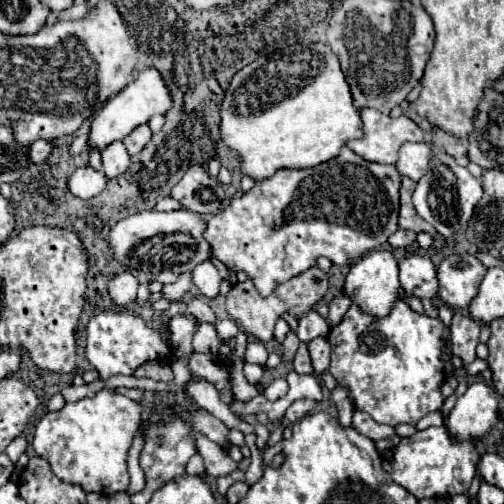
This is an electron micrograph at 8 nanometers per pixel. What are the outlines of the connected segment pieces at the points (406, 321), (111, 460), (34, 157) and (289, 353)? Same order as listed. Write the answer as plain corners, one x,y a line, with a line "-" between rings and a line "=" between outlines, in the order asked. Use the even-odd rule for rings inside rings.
395,303
393,311
385,319
377,319
365,315
357,307
349,307
343,321
331,329
329,343
331,343
331,367
329,373
337,379
339,385
349,389
349,399
353,401
355,409
367,411
377,423
397,427
399,423
415,425
423,415
431,411
439,411
443,403
441,383
445,379
445,361
443,361
443,347
449,339
449,331
439,319
431,319
425,315
415,313
405,303
=
101,389
95,397
65,403
63,409
45,413
33,435
33,449
51,465
51,471
61,481
81,485
87,493
113,495
127,491
127,451
139,431
143,415
143,407
133,399
115,395
111,389
=
35,141
29,147
29,163
43,163
51,153
51,147
53,147
51,141
=
287,333
287,339
283,343
283,355
281,355
283,363
291,363
291,359
295,357
295,351
297,351
299,343
301,341
299,341
299,337
295,333

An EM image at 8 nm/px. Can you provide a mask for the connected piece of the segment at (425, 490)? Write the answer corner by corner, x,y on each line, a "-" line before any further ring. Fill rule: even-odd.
429,427
425,431
417,431
411,437
399,441
393,449
393,471
391,479
413,493
417,499
425,497
451,497
469,489
473,477
477,475
479,453
471,441
455,443
449,431
441,427

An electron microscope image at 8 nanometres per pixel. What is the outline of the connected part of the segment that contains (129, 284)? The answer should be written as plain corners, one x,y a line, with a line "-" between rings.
123,271
109,279
109,297
119,309
123,309
135,301
137,287
139,287
139,281
129,271

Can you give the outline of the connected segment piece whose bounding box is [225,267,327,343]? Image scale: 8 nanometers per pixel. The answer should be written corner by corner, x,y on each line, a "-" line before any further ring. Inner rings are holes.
311,267
307,271
303,271
301,275
293,277
291,281
283,283
277,287
277,291
269,297
261,297
253,285
253,281
245,281
245,283
235,283
231,287
231,291
227,293
227,301
225,301
225,309
231,315
231,319
235,319
245,333
251,333
255,339
259,341
271,341
273,339
273,327
275,321
283,315
295,315
295,317
303,317
323,295
327,293
327,275
319,269
319,267

